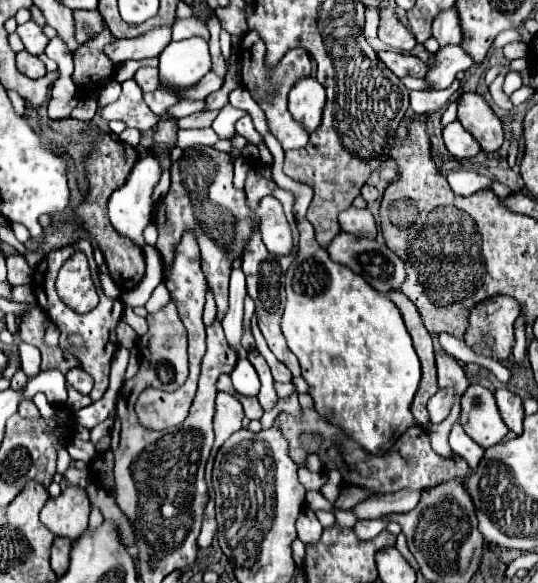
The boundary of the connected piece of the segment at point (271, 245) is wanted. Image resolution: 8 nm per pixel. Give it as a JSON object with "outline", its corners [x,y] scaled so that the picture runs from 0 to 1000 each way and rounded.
{"outline":[[[494,336],[483,346],[483,398],[487,412],[506,436],[532,439],[543,432],[543,398],[532,381],[520,346],[506,336]]]}

